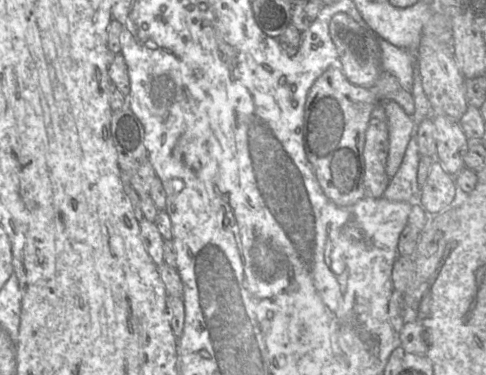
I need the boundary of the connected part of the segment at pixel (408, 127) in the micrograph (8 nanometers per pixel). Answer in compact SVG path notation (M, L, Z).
M387 101L384 108L389 134L386 174L392 179L402 163L405 150L409 140L415 133L416 126L412 116L407 115L396 102Z

